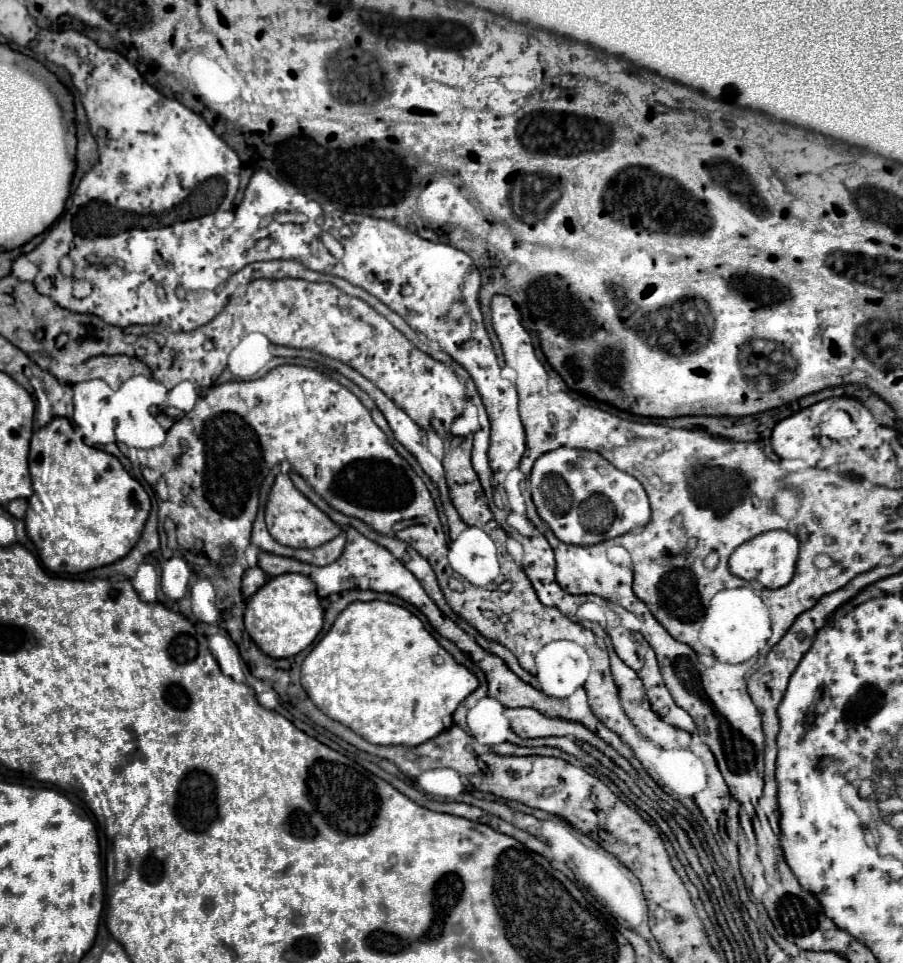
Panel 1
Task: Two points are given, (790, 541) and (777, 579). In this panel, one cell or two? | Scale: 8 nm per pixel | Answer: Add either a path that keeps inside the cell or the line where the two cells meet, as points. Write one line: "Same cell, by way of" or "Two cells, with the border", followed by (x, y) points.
Same cell, by way of (780, 577)

